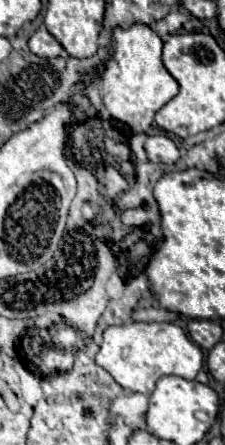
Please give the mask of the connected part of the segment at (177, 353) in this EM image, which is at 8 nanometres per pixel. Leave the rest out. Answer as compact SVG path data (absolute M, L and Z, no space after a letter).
M124 323L104 331L96 363L106 369L122 389L150 395L156 381L164 375L194 379L202 369L204 355L202 349L190 341L186 331L174 323Z

